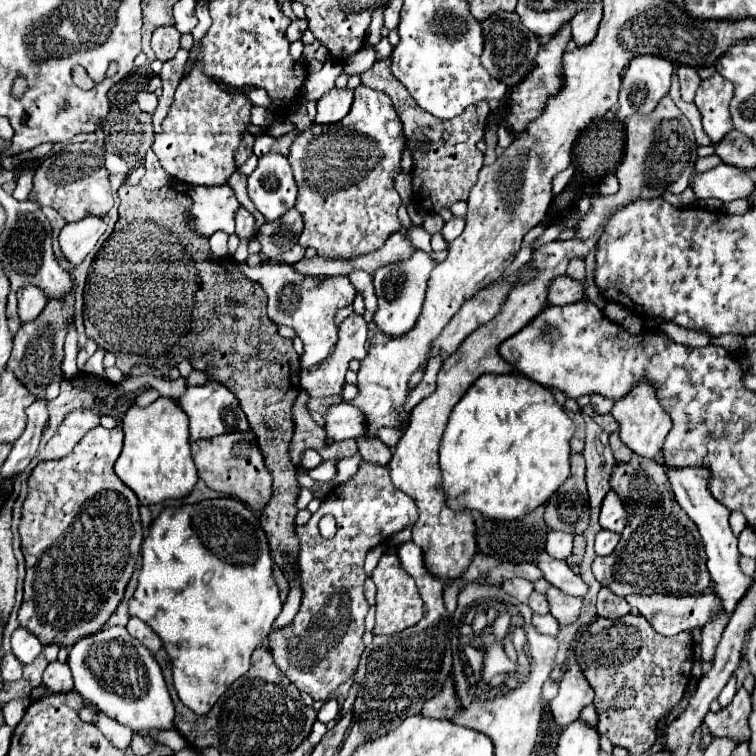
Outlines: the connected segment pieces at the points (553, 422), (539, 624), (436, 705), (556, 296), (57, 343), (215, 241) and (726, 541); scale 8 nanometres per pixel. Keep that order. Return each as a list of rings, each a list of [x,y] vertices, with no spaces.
[[[509,373],[509,375],[483,375],[479,377],[471,389],[463,395],[463,399],[453,407],[453,413],[449,417],[449,423],[447,423],[447,429],[443,433],[443,439],[441,439],[441,445],[439,445],[439,467],[441,467],[441,473],[443,473],[443,491],[447,495],[447,505],[453,509],[453,511],[477,511],[481,513],[483,517],[487,519],[497,519],[497,521],[515,521],[519,517],[525,517],[527,513],[531,513],[535,507],[543,505],[555,491],[557,487],[569,477],[569,457],[571,457],[571,451],[569,451],[569,439],[573,437],[575,433],[575,425],[573,421],[569,419],[569,415],[563,411],[561,405],[555,403],[553,395],[545,389],[545,387],[539,387],[539,383],[527,379],[525,375],[521,373]]]
[[[533,615],[533,625],[535,625],[535,629],[537,631],[543,631],[545,635],[551,635],[551,637],[555,637],[557,635],[557,631],[559,631],[559,623],[553,619],[553,615]]]
[[[447,677],[447,683],[443,687],[443,691],[425,703],[423,707],[423,715],[427,717],[443,717],[443,719],[451,719],[451,715],[455,715],[457,705],[455,705],[455,691],[453,691],[453,677]]]
[[[557,277],[549,289],[549,303],[551,305],[571,305],[585,297],[585,289],[581,281],[571,277]]]
[[[73,291],[67,295],[67,303],[63,307],[55,307],[55,303],[47,303],[43,313],[31,321],[21,325],[19,333],[13,339],[13,353],[7,363],[7,369],[13,371],[13,375],[29,389],[29,393],[35,399],[51,401],[59,395],[59,383],[63,377],[61,361],[63,361],[63,317],[61,315],[73,315]]]
[[[223,231],[215,232],[215,235],[209,237],[209,243],[211,243],[211,251],[215,257],[223,257],[223,259],[233,259],[233,255],[229,255],[227,248],[228,234]]]
[[[703,467],[695,469],[667,469],[671,487],[675,491],[677,503],[687,511],[687,515],[697,523],[699,533],[705,543],[707,551],[707,569],[711,575],[711,581],[715,585],[715,595],[721,599],[723,609],[727,615],[731,615],[737,607],[737,603],[745,597],[749,587],[753,585],[753,577],[747,577],[739,567],[739,551],[737,551],[737,537],[733,535],[729,527],[729,509],[723,507],[713,495],[707,491],[707,479],[709,471]]]

